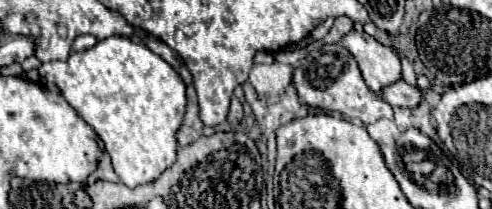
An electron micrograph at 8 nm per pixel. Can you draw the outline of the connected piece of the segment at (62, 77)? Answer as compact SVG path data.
M108 37L84 51L72 51L66 61L48 61L40 65L40 77L54 83L62 97L76 109L76 113L96 131L104 141L106 153L120 181L128 187L144 185L158 179L166 167L176 161L176 131L186 111L186 87L180 75L146 45L134 43L128 37Z

